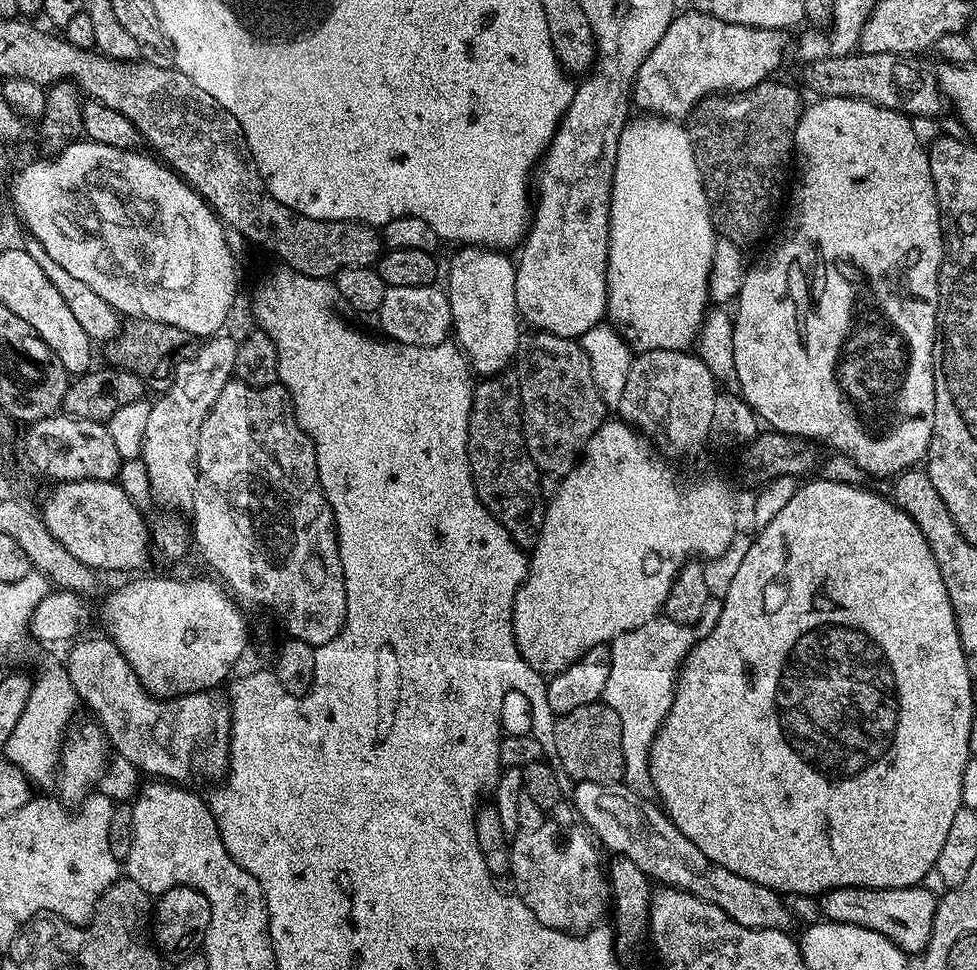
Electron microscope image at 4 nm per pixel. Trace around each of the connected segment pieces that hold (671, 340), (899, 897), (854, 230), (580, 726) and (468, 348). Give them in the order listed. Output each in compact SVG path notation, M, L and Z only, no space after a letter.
M640 114L640 117L629 119L627 126L622 130L620 141L618 142L618 154L616 155L616 169L614 170L614 182L612 183L612 201L610 202L610 226L608 227L608 311L607 319L612 327L620 331L620 336L633 349L640 352L649 352L650 350L688 350L697 343L698 333L701 331L701 325L704 323L705 315L710 308L710 299L708 296L708 275L710 274L710 266L714 258L714 246L718 239L718 233L712 226L712 215L708 209L708 199L704 193L704 180L700 176L700 167L696 161L696 155L691 146L691 138L688 134L688 129L683 123L677 122L672 118L665 118L659 114Z
M928 886L915 888L831 888L819 897L818 903L824 911L823 919L834 924L853 924L881 932L890 942L894 942L906 954L923 953L926 942L930 942L930 932L934 926L937 893L932 893Z
M826 96L815 101L803 109L800 114L800 121L796 127L796 147L794 149L794 164L800 167L800 181L796 184L796 189L792 192L792 205L788 208L788 221L784 224L784 233L780 236L780 241L773 246L772 252L768 252L755 265L749 267L742 282L742 290L734 301L733 342L734 342L734 363L738 370L738 381L741 383L741 396L756 413L757 417L771 431L784 432L788 436L802 436L806 440L819 442L821 445L829 444L833 453L846 455L853 460L858 467L869 477L889 476L895 477L905 469L911 469L919 465L928 455L930 438L932 437L932 427L934 426L934 374L937 372L937 365L932 362L932 351L938 348L938 313L940 310L940 294L942 291L942 269L944 268L944 257L946 255L946 228L942 223L940 215L940 204L936 201L936 183L930 174L930 162L925 145L916 137L912 129L912 122L909 117L902 112L895 112L889 108L883 108L877 104L871 104L865 100L855 100L854 98L842 98L841 96Z
M597 702L570 710L551 725L550 731L556 756L565 774L573 776L573 781L610 784L623 777L622 722L610 705Z
M460 246L455 249L456 253L452 256L452 265L448 268L448 285L446 291L450 310L452 311L452 332L454 333L455 343L459 344L461 352L468 358L469 365L477 377L495 376L497 372L503 372L516 359L516 347L520 345L522 335L522 321L520 313L516 310L516 265L510 259L507 260L505 253L500 250L493 250L483 246Z

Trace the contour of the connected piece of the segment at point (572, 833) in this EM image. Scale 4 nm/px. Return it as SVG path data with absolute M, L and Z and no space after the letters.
M546 822L538 830L517 835L510 844L510 880L516 883L515 895L530 906L538 922L576 934L597 927L610 908L605 865L600 865L593 837L580 828Z

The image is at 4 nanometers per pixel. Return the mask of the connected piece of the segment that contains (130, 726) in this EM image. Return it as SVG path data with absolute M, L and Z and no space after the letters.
M83 640L76 642L81 644L71 645L73 648L68 652L66 679L70 682L75 699L93 712L91 715L98 721L100 729L104 731L109 745L119 759L129 760L141 773L149 772L152 775L149 777L159 778L164 782L184 782L196 764L196 755L199 754L200 748L206 747L212 740L212 745L208 748L208 760L216 768L225 767L228 735L232 732L232 710L223 699L220 701L211 691L167 698L152 696L144 691L134 670L130 670L123 654L112 640Z

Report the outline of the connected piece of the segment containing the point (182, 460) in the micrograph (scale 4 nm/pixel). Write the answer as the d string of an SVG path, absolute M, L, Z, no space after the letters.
M225 334L207 337L195 354L174 374L172 384L151 401L150 418L146 422L146 438L142 438L140 459L150 478L150 490L155 503L164 510L188 510L196 489L196 455L198 434L210 406L233 379L236 370L238 344Z

